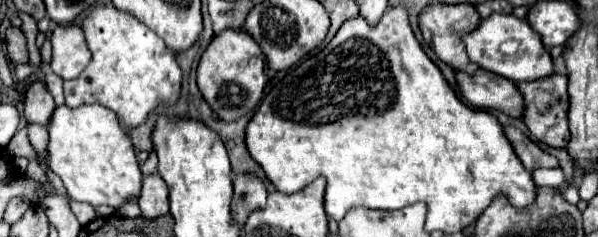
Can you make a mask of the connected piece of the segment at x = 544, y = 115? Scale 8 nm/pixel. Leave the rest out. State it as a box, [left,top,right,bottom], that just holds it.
[517,73,569,147]

